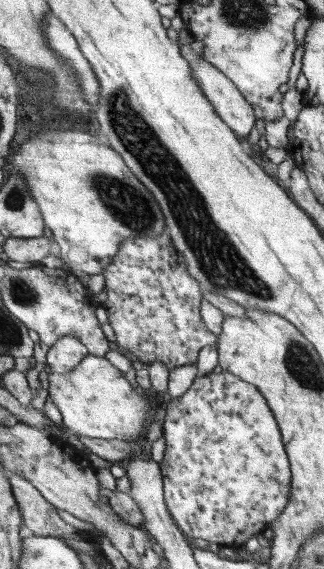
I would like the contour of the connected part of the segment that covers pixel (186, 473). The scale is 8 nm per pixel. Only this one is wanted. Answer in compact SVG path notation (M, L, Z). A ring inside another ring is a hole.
M225 370L198 377L185 394L168 403L162 426L166 453L159 464L165 480L166 503L190 540L202 538L220 547L239 547L275 522L290 504L294 476L290 456L275 413L256 384Z

